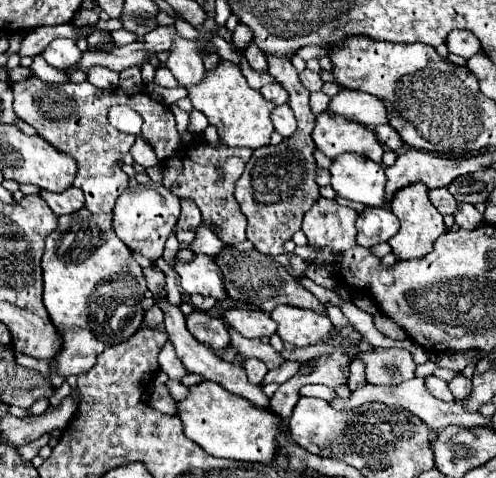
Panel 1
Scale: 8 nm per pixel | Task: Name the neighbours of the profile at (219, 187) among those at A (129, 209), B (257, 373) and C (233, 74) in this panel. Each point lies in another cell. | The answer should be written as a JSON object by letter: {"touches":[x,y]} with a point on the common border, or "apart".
{"A":{"touches":[170,190]},"B":"apart","C":{"touches":[235,146]}}

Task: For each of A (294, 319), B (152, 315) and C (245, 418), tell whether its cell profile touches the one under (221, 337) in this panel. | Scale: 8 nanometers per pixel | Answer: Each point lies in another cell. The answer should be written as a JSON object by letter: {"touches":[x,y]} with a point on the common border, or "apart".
{"A":"apart","B":"apart","C":"apart"}

